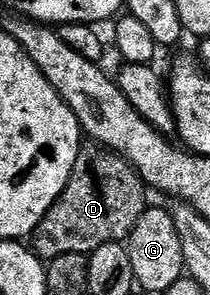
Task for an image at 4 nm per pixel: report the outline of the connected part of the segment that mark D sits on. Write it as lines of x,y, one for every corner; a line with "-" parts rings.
86,144
75,159
67,187
32,234
32,248
38,257
52,259
72,253
88,255
112,241
124,242
146,211
145,193
145,182
129,162
102,145

